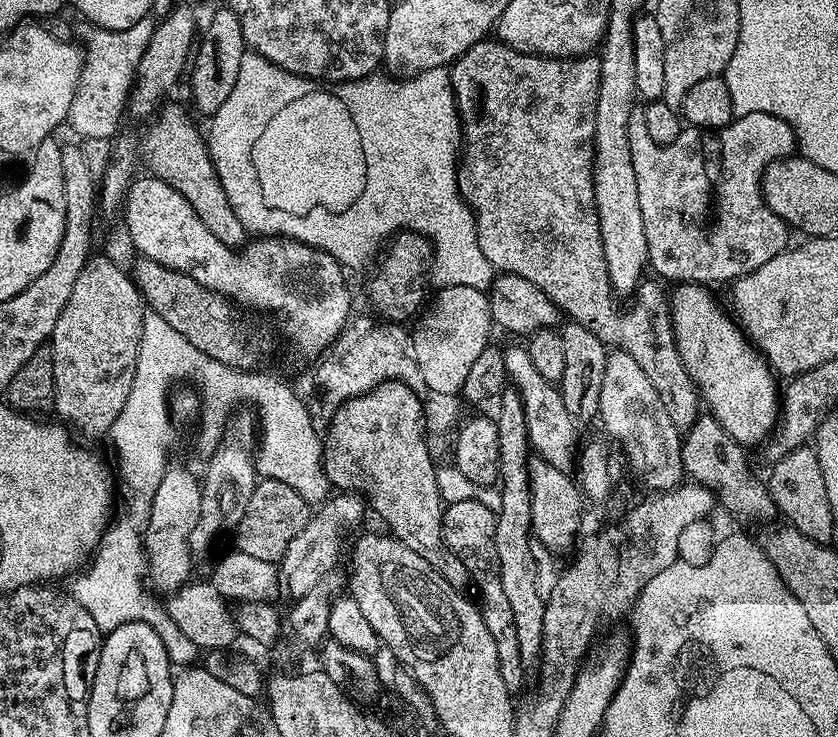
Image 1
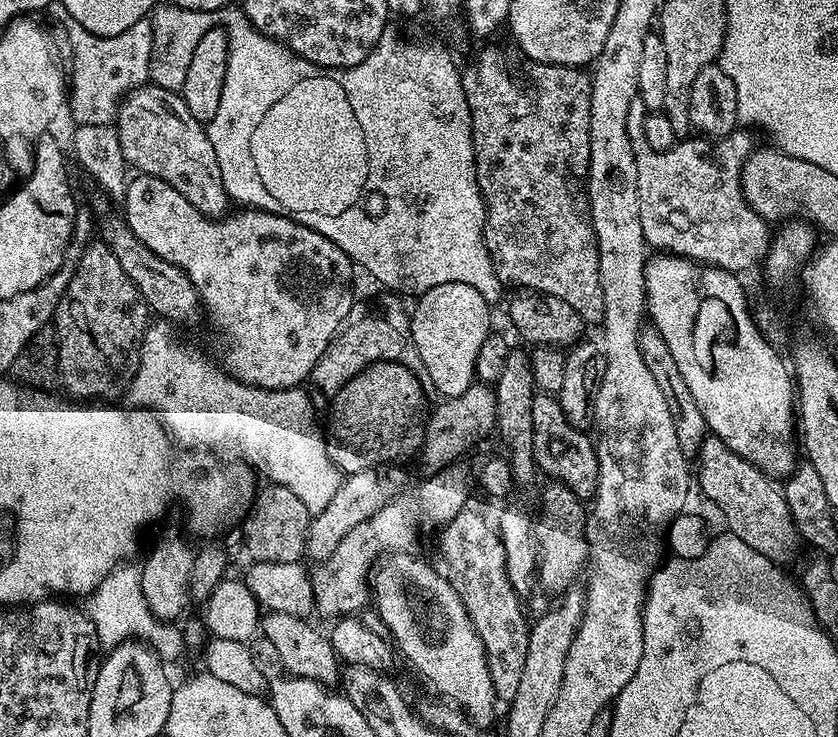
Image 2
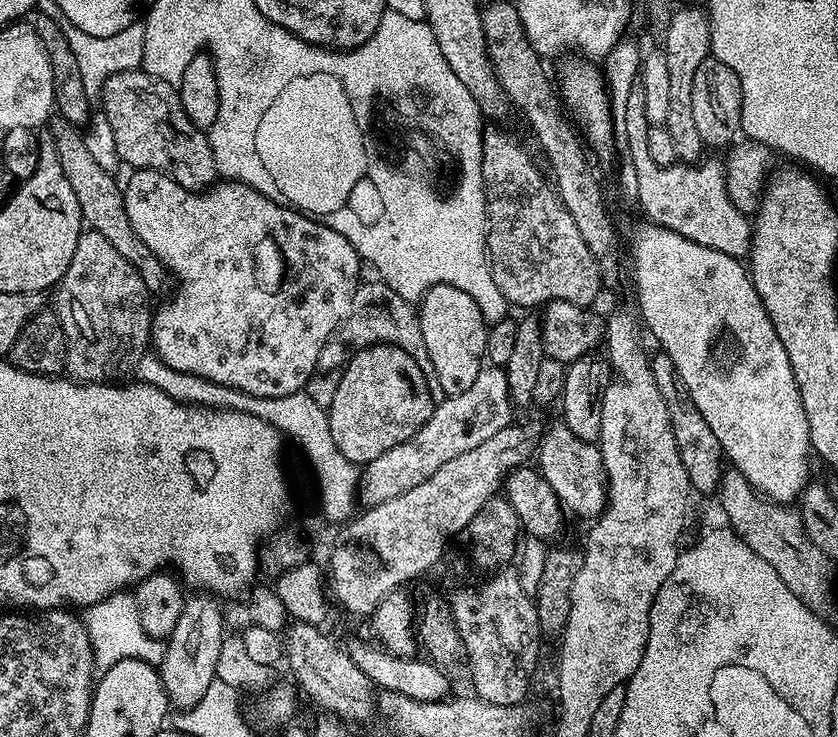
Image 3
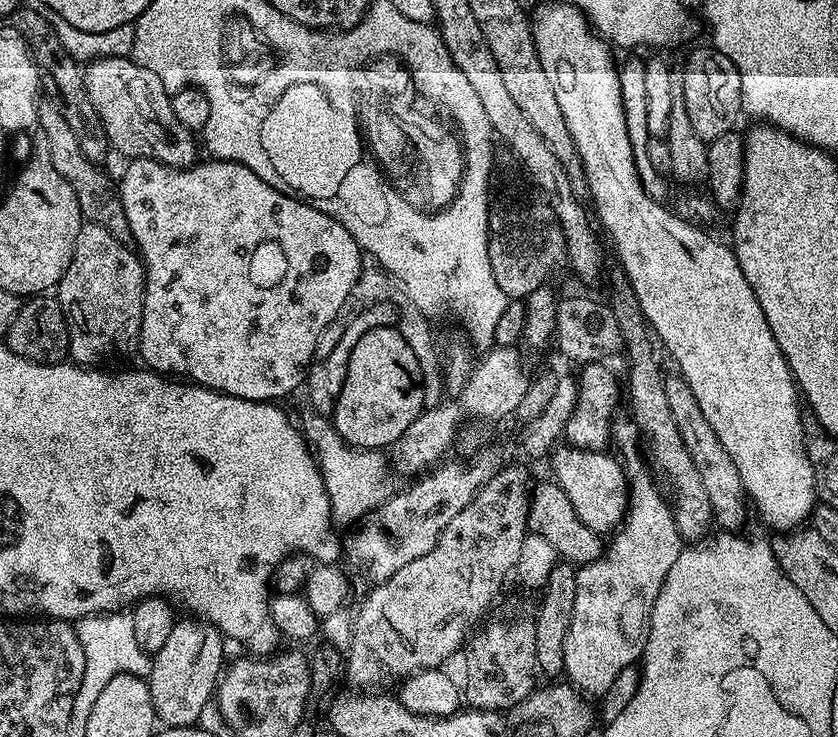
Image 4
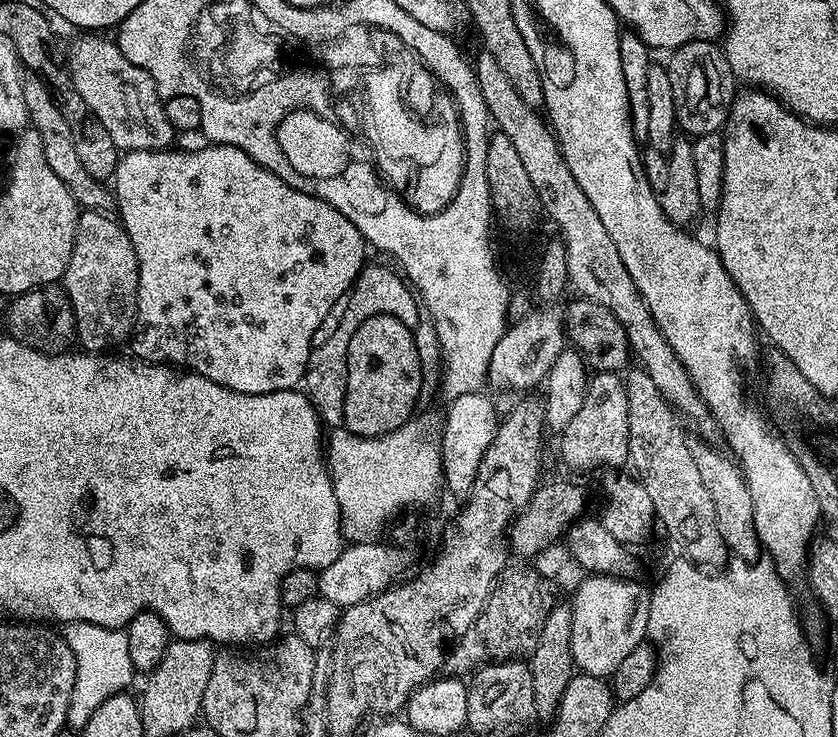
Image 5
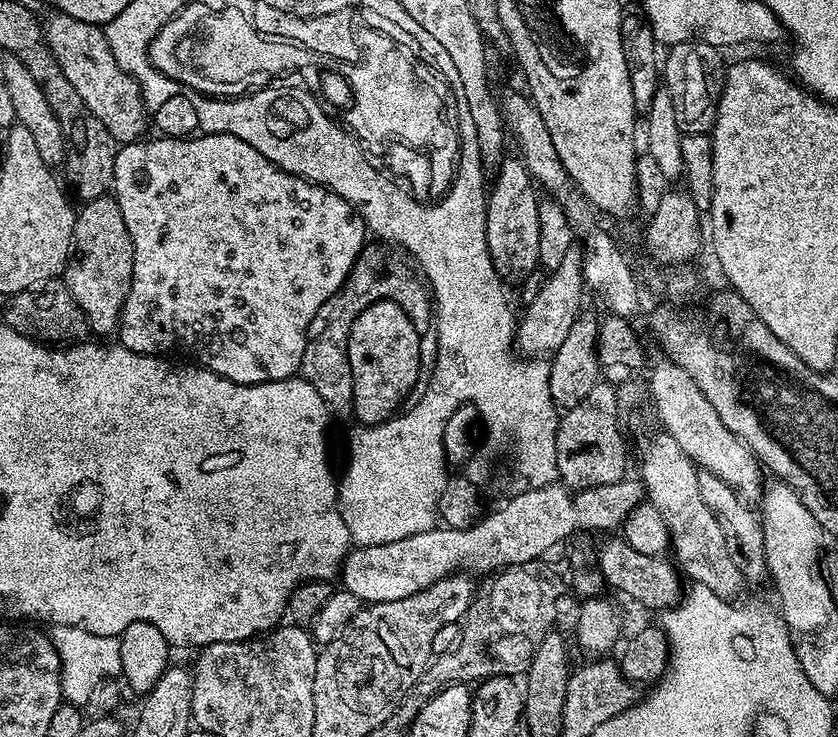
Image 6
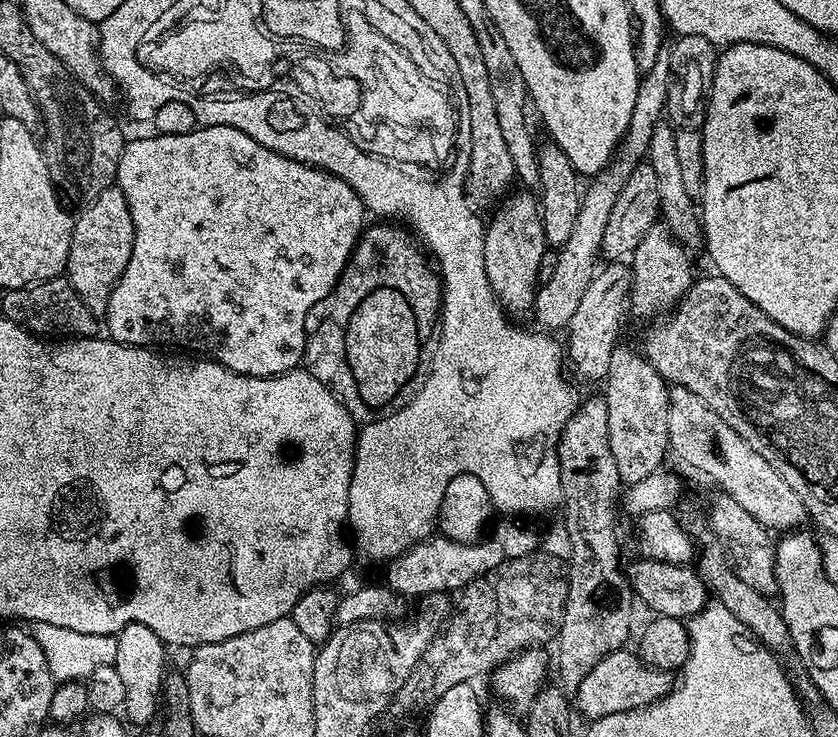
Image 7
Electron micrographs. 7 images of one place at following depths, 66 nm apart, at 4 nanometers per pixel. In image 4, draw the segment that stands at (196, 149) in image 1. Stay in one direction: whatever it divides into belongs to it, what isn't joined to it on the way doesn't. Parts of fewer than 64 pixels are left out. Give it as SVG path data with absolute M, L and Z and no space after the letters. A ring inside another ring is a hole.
M127 56L95 59L82 72L84 93L94 106L108 135L108 143L132 160L157 160L171 168L191 168L197 163L197 137L174 115L168 87L150 70Z

